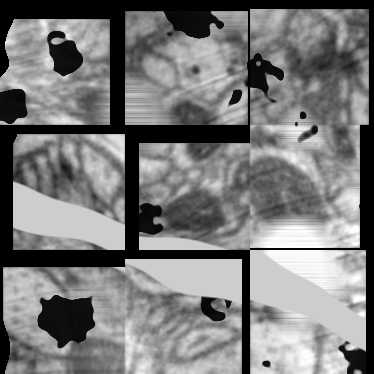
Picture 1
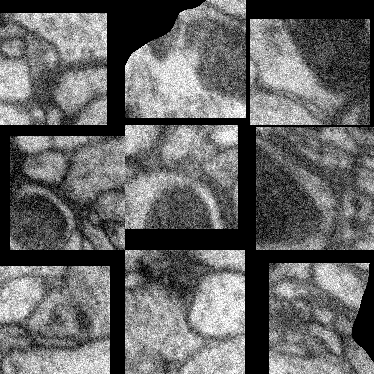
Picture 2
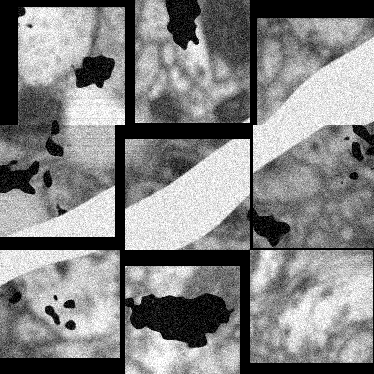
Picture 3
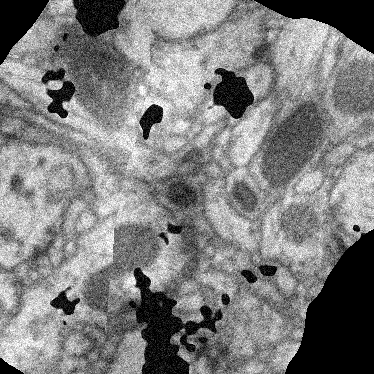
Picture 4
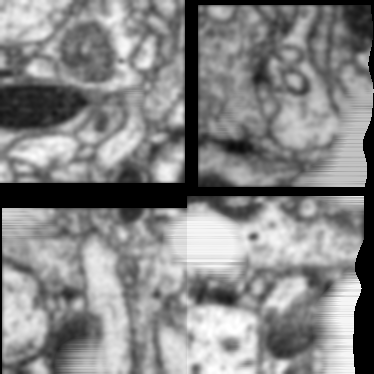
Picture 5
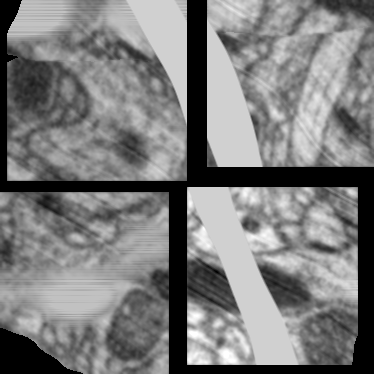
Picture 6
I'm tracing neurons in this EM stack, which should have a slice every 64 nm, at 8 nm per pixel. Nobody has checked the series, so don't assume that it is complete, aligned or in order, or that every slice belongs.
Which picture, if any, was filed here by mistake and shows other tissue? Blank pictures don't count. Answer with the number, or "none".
2

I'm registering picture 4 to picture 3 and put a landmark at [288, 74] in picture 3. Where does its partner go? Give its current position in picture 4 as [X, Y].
[303, 206]

